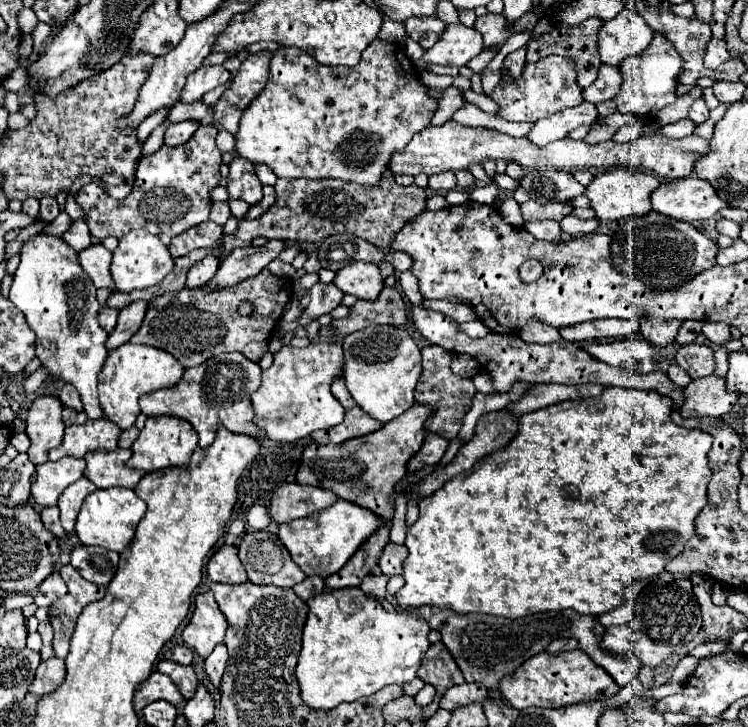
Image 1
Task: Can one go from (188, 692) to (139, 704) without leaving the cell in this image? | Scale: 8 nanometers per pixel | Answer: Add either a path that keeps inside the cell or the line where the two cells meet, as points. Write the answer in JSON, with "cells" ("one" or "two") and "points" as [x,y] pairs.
{"cells":"two","points":[[155,670],[170,677],[174,682],[175,688],[178,688],[180,695],[182,695],[185,701]]}

